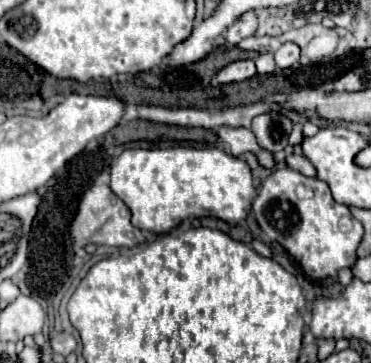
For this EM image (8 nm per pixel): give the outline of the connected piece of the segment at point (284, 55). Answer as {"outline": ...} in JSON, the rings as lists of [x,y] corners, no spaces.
{"outline":[[[284,42],[284,44],[276,50],[274,56],[276,56],[276,64],[278,64],[278,68],[281,70],[295,70],[300,67],[300,46],[294,44],[294,42]]]}

